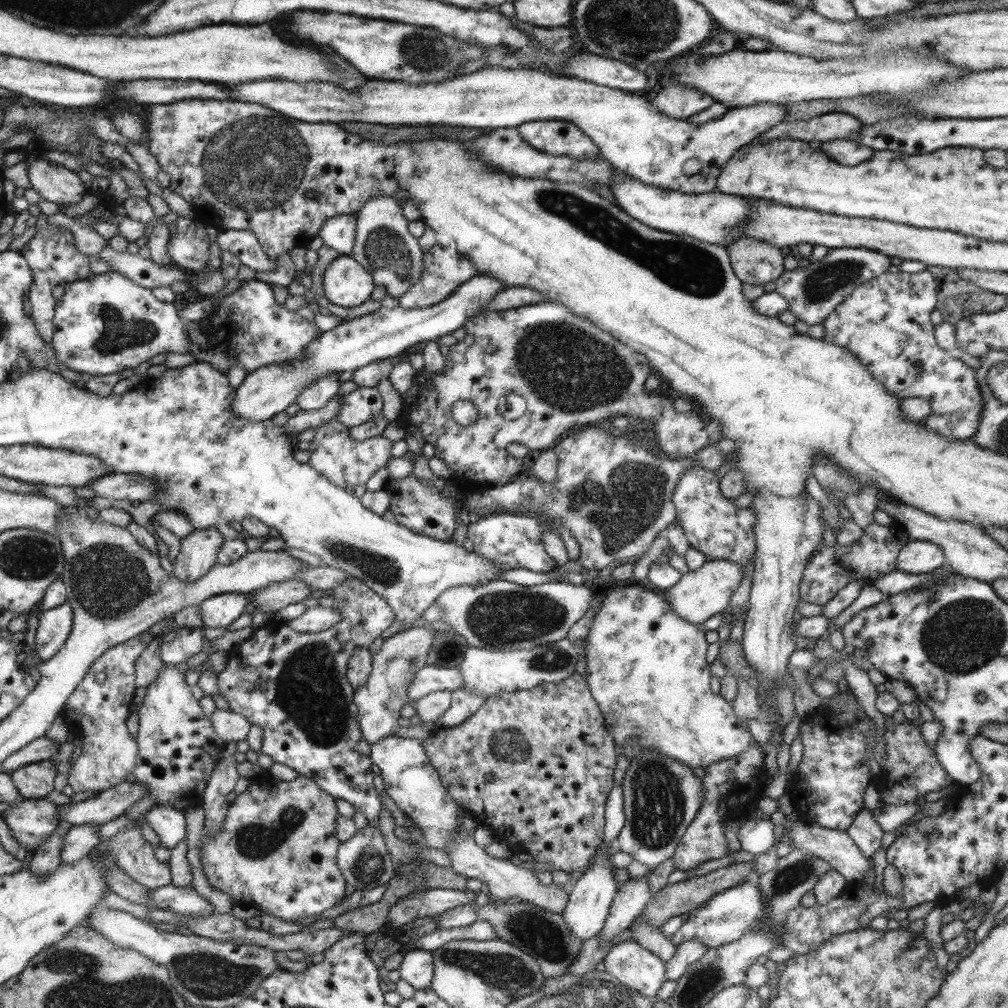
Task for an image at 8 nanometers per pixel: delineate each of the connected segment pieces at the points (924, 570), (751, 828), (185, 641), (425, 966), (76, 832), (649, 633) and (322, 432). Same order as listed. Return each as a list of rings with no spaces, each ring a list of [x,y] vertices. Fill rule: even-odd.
[[[909,540],[897,558],[897,570],[907,574],[929,574],[941,568],[945,562],[945,554],[939,546],[925,540]]]
[[[769,818],[745,820],[737,830],[737,840],[741,842],[741,850],[753,856],[767,854],[775,844],[775,824]]]
[[[177,628],[163,636],[159,646],[159,656],[163,664],[179,666],[181,662],[187,662],[193,654],[203,652],[203,628]]]
[[[421,950],[407,952],[399,966],[399,978],[405,980],[415,990],[429,988],[431,980],[433,980],[431,952],[421,952]]]
[[[79,824],[71,826],[71,830],[63,838],[61,848],[61,864],[73,864],[81,858],[87,858],[91,850],[99,848],[105,842],[105,838],[97,836],[95,824]]]
[[[621,584],[605,594],[603,606],[595,614],[585,638],[585,682],[605,718],[605,728],[609,740],[617,746],[617,754],[633,760],[641,750],[653,750],[679,760],[693,770],[735,758],[757,744],[747,730],[747,722],[739,722],[731,704],[721,696],[713,696],[709,690],[711,674],[705,662],[709,644],[705,642],[705,632],[707,630],[701,624],[681,620],[671,610],[669,602],[645,584]]]
[[[329,422],[325,426],[319,426],[315,430],[313,440],[309,442],[309,462],[307,466],[313,466],[321,478],[327,478],[339,488],[345,486],[359,486],[365,484],[365,480],[379,468],[387,468],[389,460],[393,460],[393,440],[389,436],[375,436],[369,440],[353,440],[349,438],[349,430],[341,426],[339,422]]]

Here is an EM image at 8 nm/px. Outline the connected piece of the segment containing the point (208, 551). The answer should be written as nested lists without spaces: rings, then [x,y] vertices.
[[[217,526],[205,530],[193,530],[179,542],[179,554],[171,562],[173,576],[183,582],[195,582],[205,576],[219,556],[219,546],[223,536],[217,532]]]

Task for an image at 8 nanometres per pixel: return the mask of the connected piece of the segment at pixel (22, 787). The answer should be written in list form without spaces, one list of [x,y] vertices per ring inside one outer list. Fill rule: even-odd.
[[[51,760],[29,764],[9,774],[21,800],[43,800],[51,790],[55,790],[55,776],[57,770]]]

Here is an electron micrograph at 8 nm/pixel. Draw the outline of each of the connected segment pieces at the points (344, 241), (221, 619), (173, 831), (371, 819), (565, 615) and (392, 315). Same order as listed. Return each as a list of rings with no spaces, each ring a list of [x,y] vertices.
[[[341,214],[331,220],[325,220],[321,226],[319,238],[323,240],[325,246],[333,248],[341,256],[351,256],[353,254],[353,244],[355,244],[355,228],[357,228],[357,218],[355,214]]]
[[[223,594],[217,600],[209,598],[199,606],[203,628],[227,628],[237,620],[247,606],[247,596],[243,594]]]
[[[151,806],[145,814],[143,820],[147,826],[157,834],[159,844],[165,848],[175,848],[185,838],[185,820],[183,812],[171,806]]]
[[[357,578],[329,590],[333,590],[331,598],[343,600],[343,606],[331,608],[341,614],[337,626],[325,632],[297,632],[277,618],[253,630],[245,642],[227,652],[227,666],[215,674],[215,682],[231,712],[243,716],[251,726],[261,726],[263,746],[259,754],[315,780],[329,796],[347,800],[365,814],[367,826],[377,828],[383,802],[373,786],[371,744],[359,726],[347,664],[359,648],[373,648],[373,640],[385,636],[397,616],[387,600],[359,584]]]
[[[493,580],[483,586],[455,586],[447,588],[441,596],[437,596],[435,604],[441,608],[441,622],[451,626],[451,632],[457,632],[463,636],[469,644],[469,648],[481,648],[481,650],[491,650],[491,652],[509,652],[513,648],[517,650],[529,650],[533,646],[543,646],[543,644],[553,644],[565,638],[567,630],[585,616],[585,612],[591,608],[589,602],[593,600],[595,588],[591,584],[581,584],[573,586],[563,582],[545,582],[537,586],[517,586],[507,580]]]
[[[473,276],[471,280],[463,282],[451,296],[447,296],[443,302],[427,306],[427,308],[379,308],[373,314],[359,316],[353,320],[339,320],[339,324],[323,332],[313,344],[307,346],[303,360],[297,362],[285,362],[285,364],[271,364],[265,368],[259,368],[257,372],[249,372],[241,386],[235,390],[237,398],[233,402],[233,414],[237,414],[245,422],[265,422],[277,416],[279,412],[285,412],[291,404],[297,402],[297,396],[301,396],[303,388],[309,388],[315,380],[329,372],[345,372],[345,370],[357,370],[365,368],[367,364],[379,362],[379,360],[393,360],[403,350],[417,342],[429,342],[439,340],[445,334],[451,334],[457,328],[463,328],[463,324],[481,312],[481,306],[499,290],[503,290],[505,284],[491,276]]]

